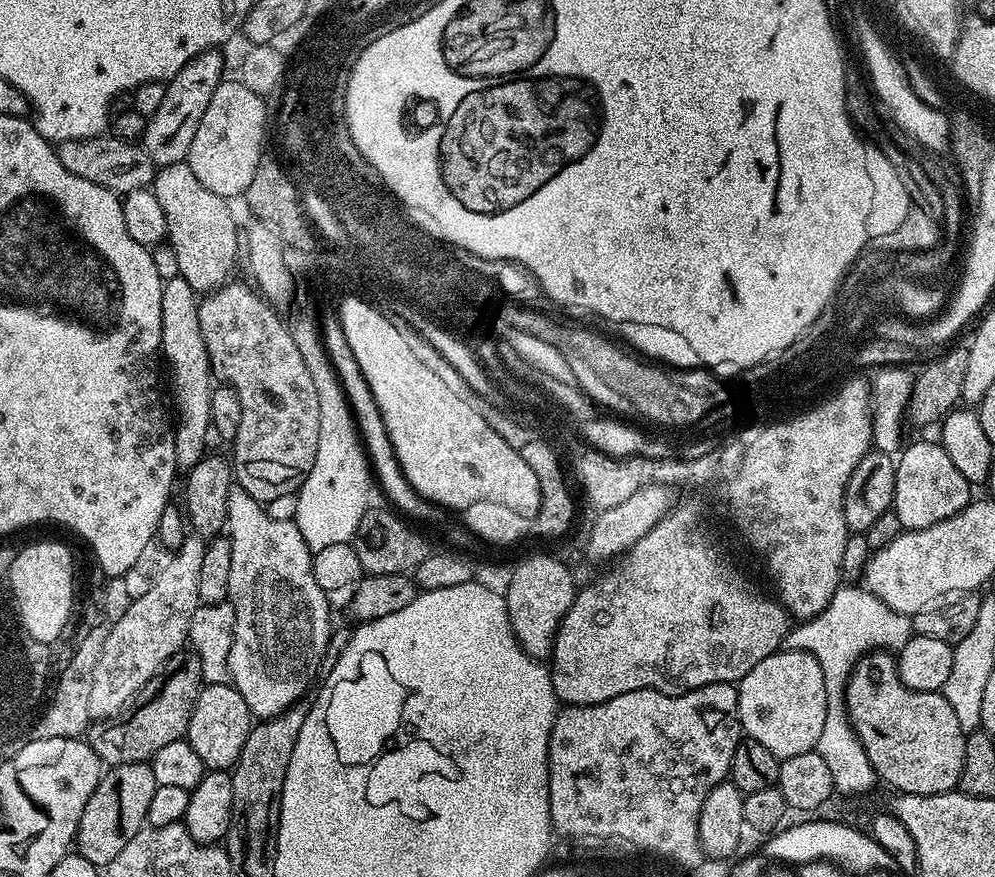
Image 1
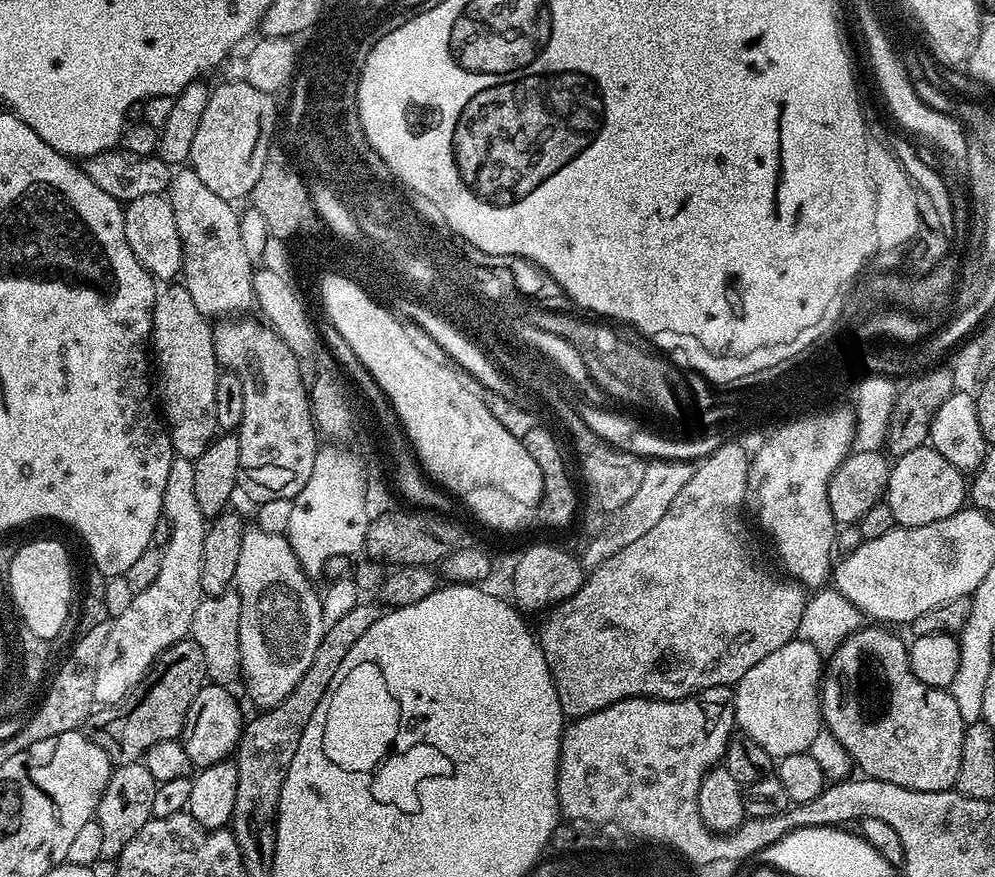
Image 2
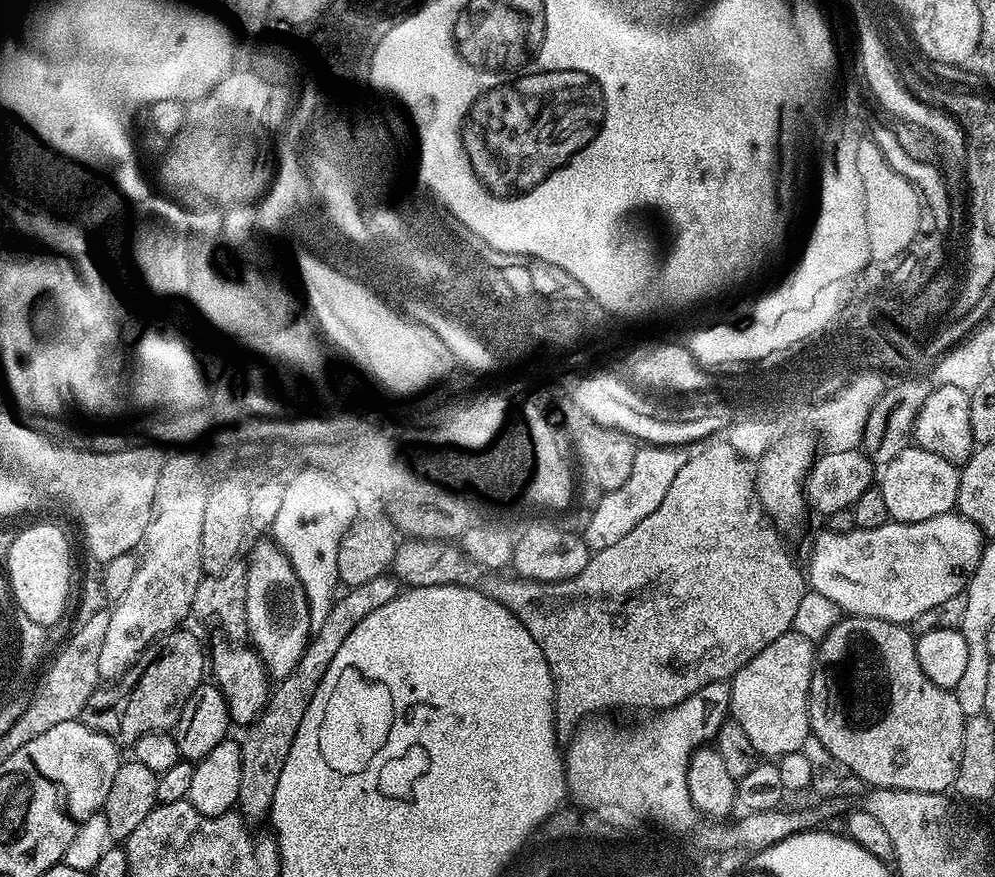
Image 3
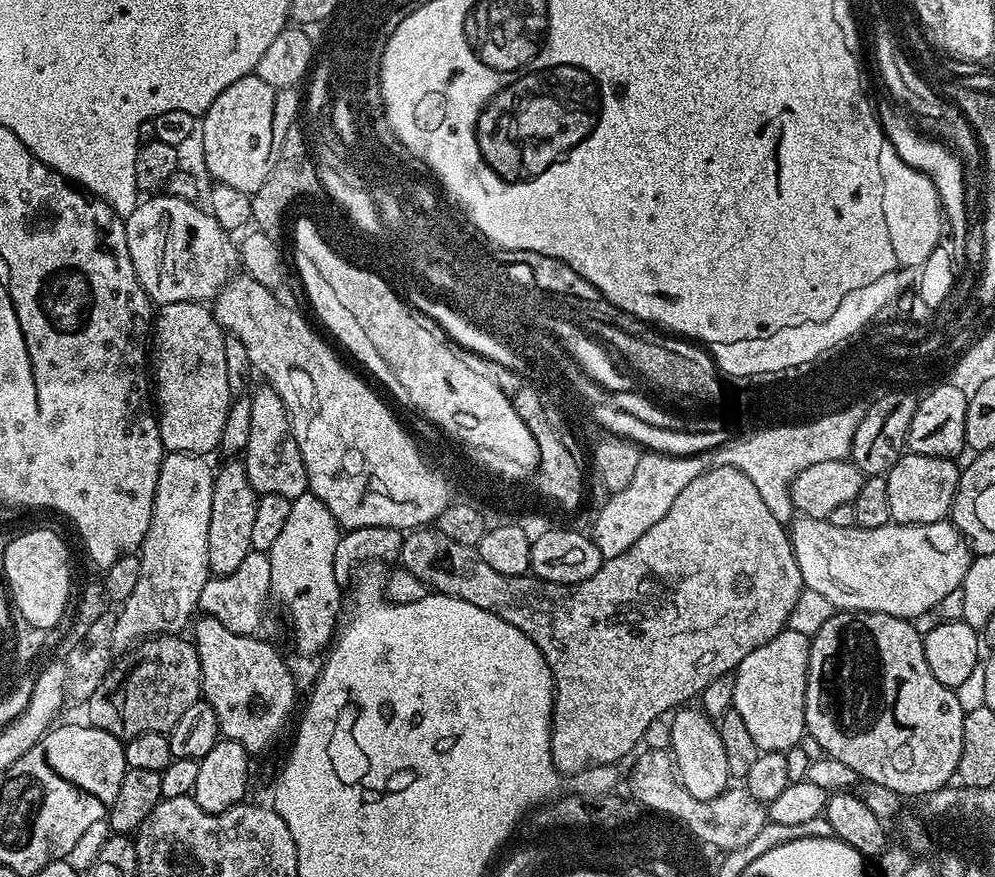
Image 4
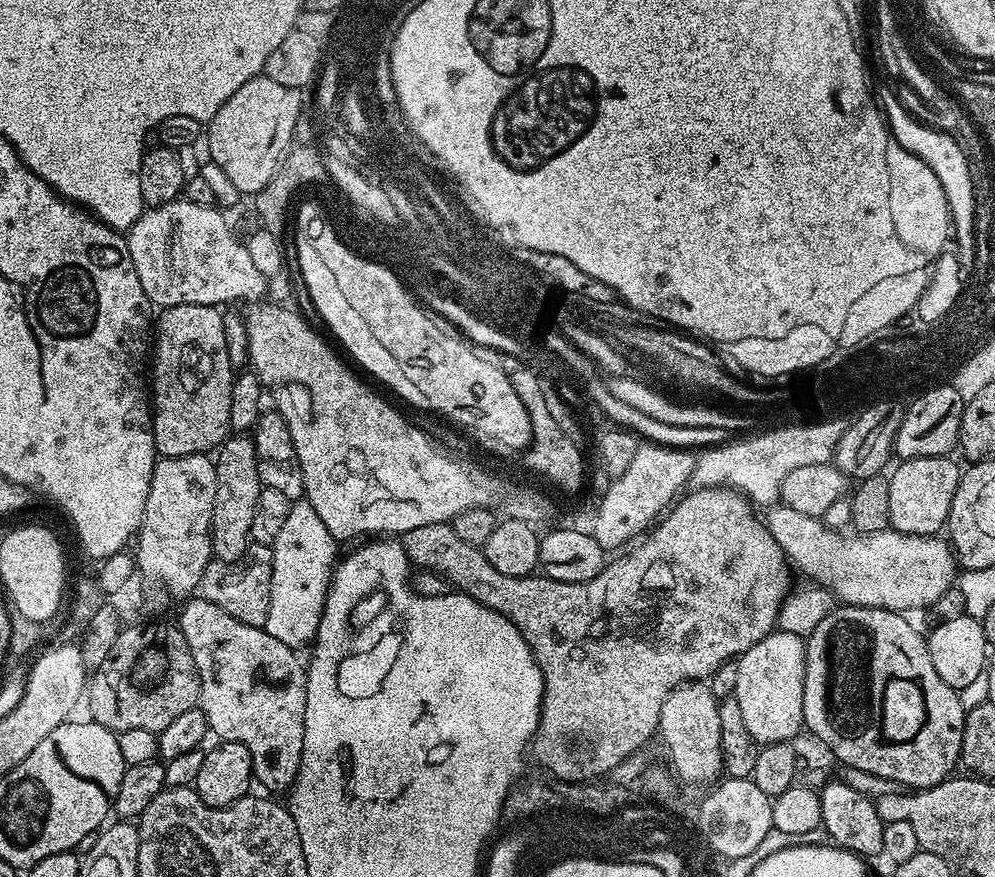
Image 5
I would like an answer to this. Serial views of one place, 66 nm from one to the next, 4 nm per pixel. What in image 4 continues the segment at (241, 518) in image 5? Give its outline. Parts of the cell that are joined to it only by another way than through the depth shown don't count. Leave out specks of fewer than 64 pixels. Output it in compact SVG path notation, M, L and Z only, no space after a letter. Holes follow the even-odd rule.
M228 458L221 468L215 469L214 498L210 506L210 530L208 545L210 546L209 573L212 576L234 574L238 565L246 559L246 554L253 551L251 535L258 494L250 486L250 478L246 478L244 461L240 458Z

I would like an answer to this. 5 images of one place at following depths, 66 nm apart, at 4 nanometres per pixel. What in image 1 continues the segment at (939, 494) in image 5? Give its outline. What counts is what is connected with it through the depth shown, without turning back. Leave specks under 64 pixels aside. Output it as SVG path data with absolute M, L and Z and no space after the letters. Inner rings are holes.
M920 440L899 453L896 460L896 485L892 508L901 520L904 530L929 528L954 514L958 514L967 506L974 496L973 485L969 484L962 473L950 462L950 454L939 444L928 440Z

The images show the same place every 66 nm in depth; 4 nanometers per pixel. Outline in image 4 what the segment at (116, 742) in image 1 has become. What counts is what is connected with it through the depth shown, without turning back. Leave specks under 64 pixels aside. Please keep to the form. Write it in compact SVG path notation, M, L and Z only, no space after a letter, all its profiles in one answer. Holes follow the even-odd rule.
M180 634L149 636L147 640L141 640L135 648L123 653L109 668L102 683L87 700L87 723L93 728L106 730L106 734L114 734L122 742L130 741L138 734L167 733L173 728L178 718L182 718L182 714L186 714L189 706L194 706L194 702L202 696L196 645L191 639L183 640L182 637Z

